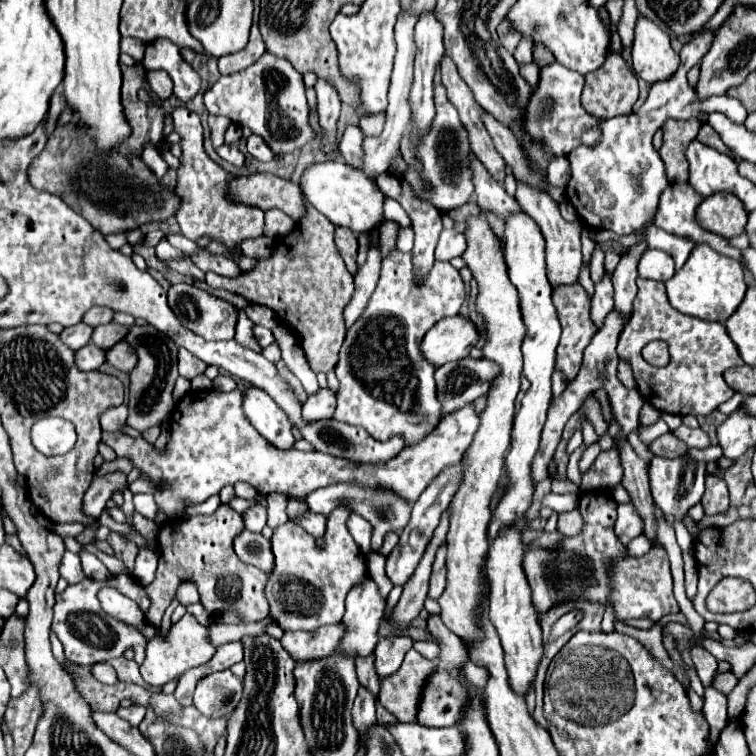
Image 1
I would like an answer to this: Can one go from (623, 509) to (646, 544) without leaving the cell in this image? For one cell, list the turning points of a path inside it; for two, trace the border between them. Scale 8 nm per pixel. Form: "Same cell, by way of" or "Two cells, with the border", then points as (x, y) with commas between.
Two cells, with the border (626, 545), (628, 545), (632, 540), (635, 540), (638, 536), (641, 536), (643, 533)

